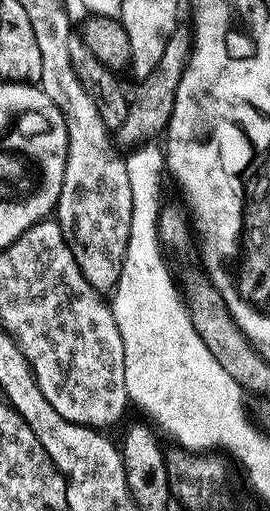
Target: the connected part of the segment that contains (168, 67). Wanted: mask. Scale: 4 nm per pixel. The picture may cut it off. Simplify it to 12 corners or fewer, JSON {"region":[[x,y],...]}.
{"region":[[180,22],[152,74],[137,81],[116,130],[119,149],[157,141],[190,60]]}

